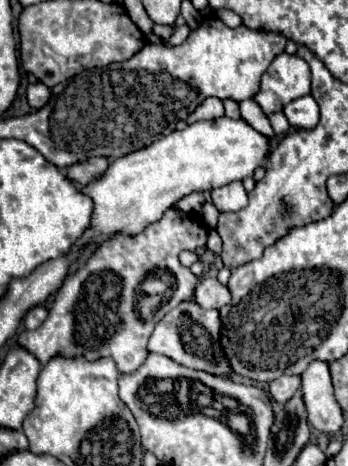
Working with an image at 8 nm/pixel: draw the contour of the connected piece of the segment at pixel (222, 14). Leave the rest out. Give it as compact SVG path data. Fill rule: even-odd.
M218 10L216 16L228 26L228 28L238 28L242 22L240 22L240 16L236 16L232 10Z

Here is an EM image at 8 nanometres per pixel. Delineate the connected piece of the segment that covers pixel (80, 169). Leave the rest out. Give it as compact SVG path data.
M92 158L92 160L76 162L76 164L72 164L72 166L66 168L66 176L70 178L70 182L76 188L82 188L92 178L96 178L100 172L104 172L104 168L108 168L108 164L110 164L108 158Z

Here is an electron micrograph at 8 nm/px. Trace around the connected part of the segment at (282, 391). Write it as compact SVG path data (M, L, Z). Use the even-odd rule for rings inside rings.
M280 376L270 382L270 396L280 404L286 404L298 390L300 390L300 376Z

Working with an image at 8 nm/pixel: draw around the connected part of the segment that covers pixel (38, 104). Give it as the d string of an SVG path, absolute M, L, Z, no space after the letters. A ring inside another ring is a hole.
M30 84L28 86L28 104L32 110L40 110L50 100L50 88L44 84Z

